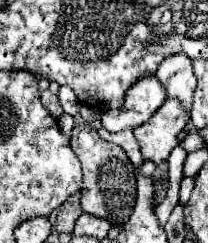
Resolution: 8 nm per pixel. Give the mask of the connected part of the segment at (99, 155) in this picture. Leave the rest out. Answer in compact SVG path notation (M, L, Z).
M76 124L70 136L70 148L78 156L84 174L82 210L92 216L106 216L112 224L122 224L132 214L136 202L136 176L134 166L126 152L112 142L106 142L88 124Z

